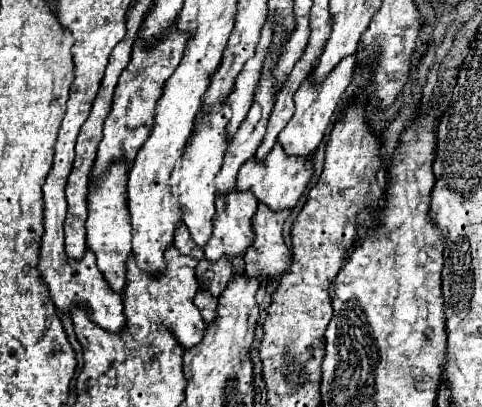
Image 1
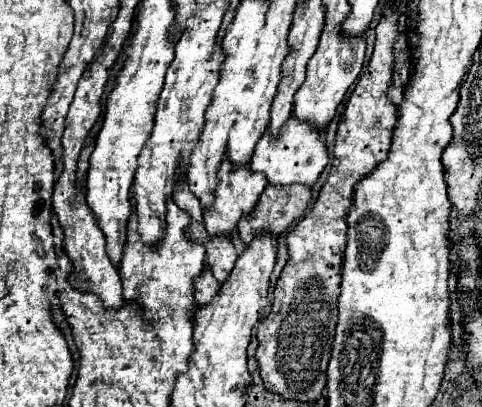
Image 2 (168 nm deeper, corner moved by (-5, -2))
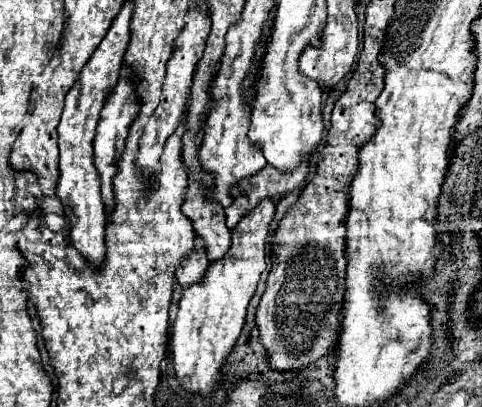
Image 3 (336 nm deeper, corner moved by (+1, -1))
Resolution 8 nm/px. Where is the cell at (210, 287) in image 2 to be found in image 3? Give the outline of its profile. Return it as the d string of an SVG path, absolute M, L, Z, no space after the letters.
M197 239L195 247L187 255L187 259L179 263L179 267L175 271L175 277L179 279L179 283L183 287L189 287L189 285L193 285L201 279L201 275L207 271L207 265L209 265L209 259L205 255L205 245Z

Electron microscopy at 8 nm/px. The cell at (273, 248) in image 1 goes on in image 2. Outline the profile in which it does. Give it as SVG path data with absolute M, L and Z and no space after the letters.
M267 184L255 210L241 218L237 226L239 238L245 246L249 246L257 236L283 234L293 220L305 214L309 200L311 190L307 186L295 184L289 188L279 188Z

